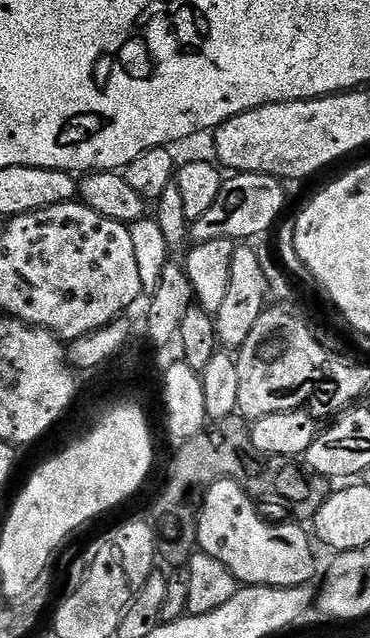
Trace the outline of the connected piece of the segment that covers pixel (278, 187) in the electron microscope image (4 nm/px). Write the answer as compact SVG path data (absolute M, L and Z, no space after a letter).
M235 173L224 178L221 193L217 193L217 201L213 201L213 206L202 217L197 217L190 224L190 242L198 244L214 239L251 241L256 237L265 236L263 234L271 226L274 228L280 222L279 214L283 211L283 187L284 184L272 175Z

